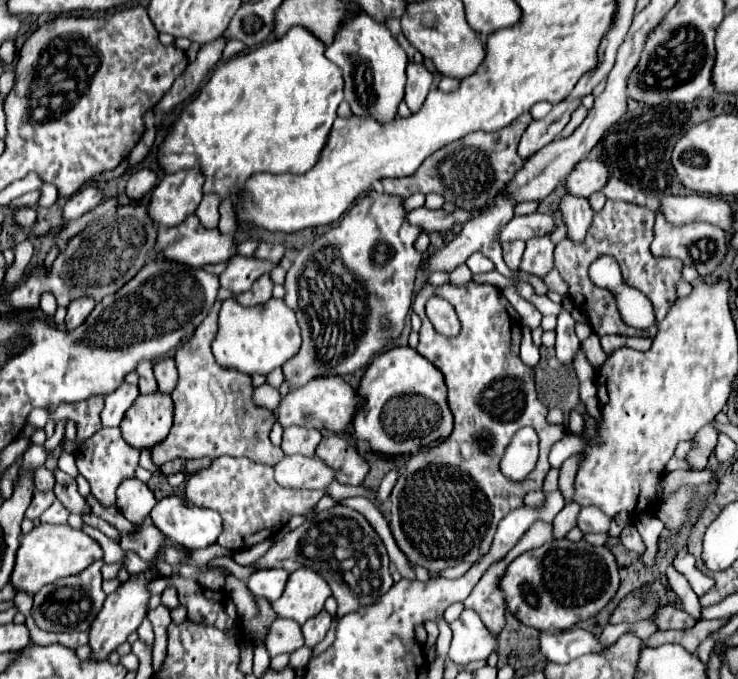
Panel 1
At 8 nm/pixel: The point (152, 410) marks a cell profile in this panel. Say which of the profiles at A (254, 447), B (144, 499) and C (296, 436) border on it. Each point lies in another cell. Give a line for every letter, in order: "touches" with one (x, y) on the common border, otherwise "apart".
A: touches (170, 426)
B: apart
C: apart

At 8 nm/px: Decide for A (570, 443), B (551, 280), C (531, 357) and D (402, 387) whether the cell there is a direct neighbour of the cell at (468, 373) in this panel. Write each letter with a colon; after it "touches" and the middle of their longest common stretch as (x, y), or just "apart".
A: touches (551, 448)
B: apart
C: touches (519, 352)
D: touches (446, 400)

